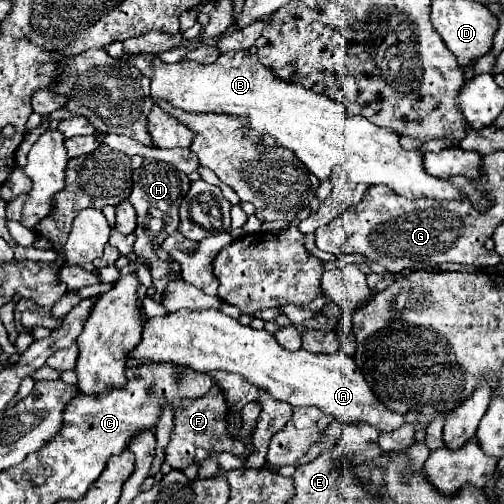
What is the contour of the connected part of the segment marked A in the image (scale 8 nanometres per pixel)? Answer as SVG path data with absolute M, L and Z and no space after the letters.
M220 310L174 312L164 318L150 318L144 324L142 342L130 356L152 362L172 362L188 366L194 372L236 372L242 374L248 382L272 394L274 400L288 402L290 406L314 406L342 424L366 422L380 432L392 432L406 422L402 414L386 408L374 396L354 358L346 356L340 350L334 354L284 350L266 330L242 326L238 320L222 314Z

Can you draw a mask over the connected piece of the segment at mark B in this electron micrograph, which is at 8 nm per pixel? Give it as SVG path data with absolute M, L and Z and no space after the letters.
M238 50L238 52L226 52L220 54L216 62L212 64L198 64L198 62L176 62L176 64L164 64L158 56L152 54L140 54L130 60L128 64L136 64L136 68L152 80L152 96L154 98L164 98L174 108L182 108L186 112L214 112L214 114L232 114L232 116L246 116L250 118L250 130L248 138L258 142L262 140L262 134L272 134L280 146L292 150L300 162L320 180L326 180L332 176L334 168L346 168L350 174L356 174L358 182L374 186L374 184L384 184L396 194L414 200L414 198L462 198L462 194L450 186L448 182L442 182L434 176L430 176L424 170L424 154L422 152L406 152L400 146L400 136L396 132L390 132L388 128L374 126L370 120L366 120L360 114L348 114L342 104L336 100L330 100L326 96L318 96L316 92L310 92L302 88L300 84L290 84L286 80L278 80L270 68L266 68L256 54L250 54L248 50Z

